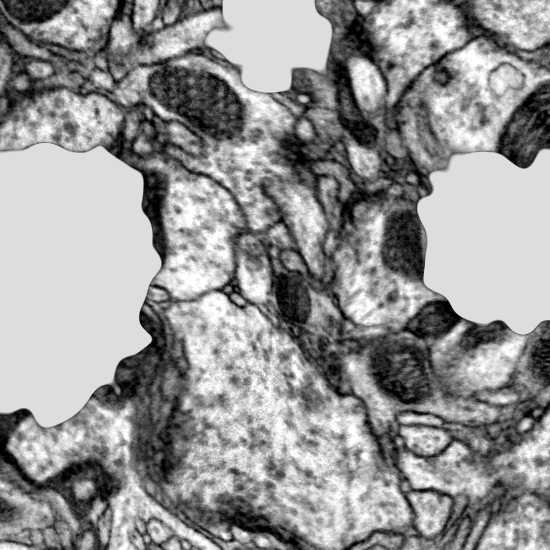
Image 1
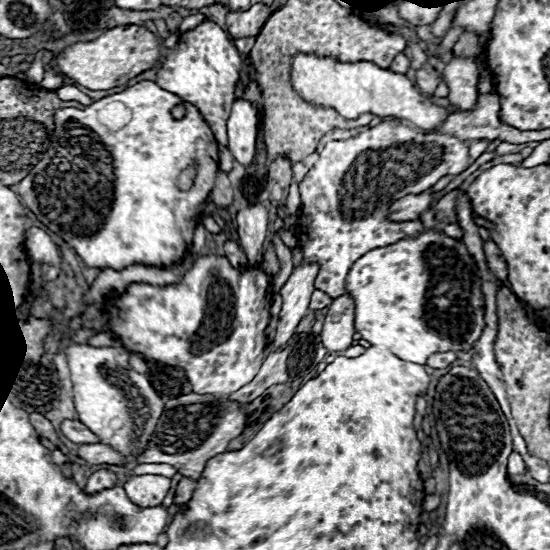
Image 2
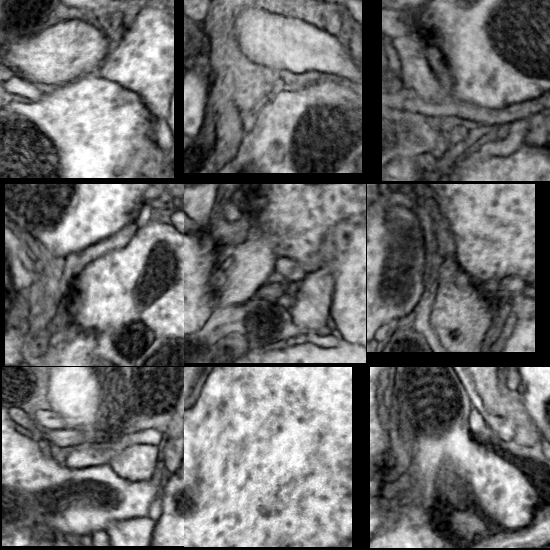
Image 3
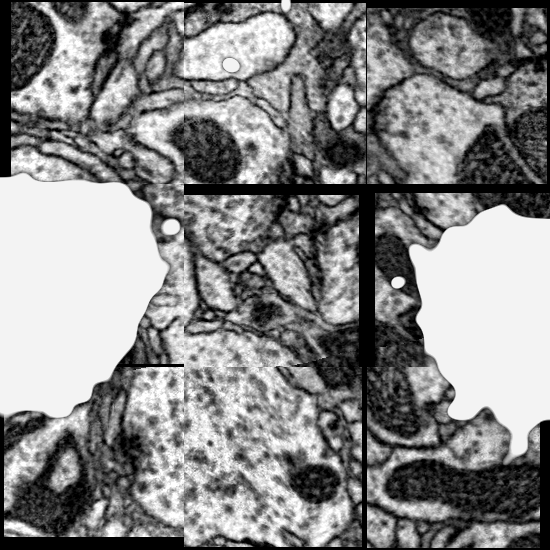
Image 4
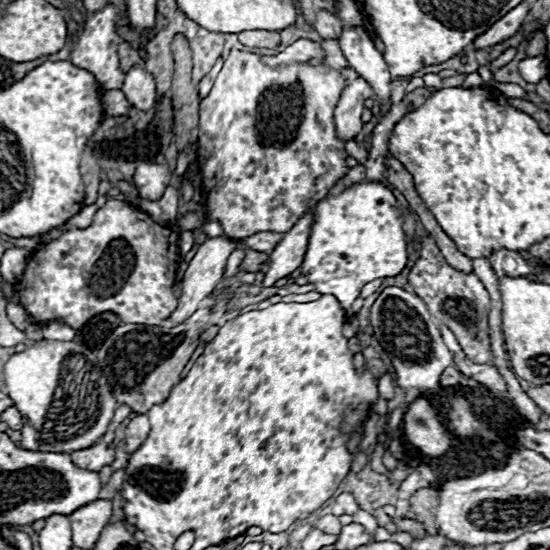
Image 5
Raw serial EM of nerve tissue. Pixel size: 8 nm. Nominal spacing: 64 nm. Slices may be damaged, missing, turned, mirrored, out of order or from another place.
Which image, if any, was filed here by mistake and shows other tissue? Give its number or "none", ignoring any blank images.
none

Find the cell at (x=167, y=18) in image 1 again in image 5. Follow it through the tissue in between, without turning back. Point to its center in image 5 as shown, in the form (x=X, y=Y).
(x=328, y=25)

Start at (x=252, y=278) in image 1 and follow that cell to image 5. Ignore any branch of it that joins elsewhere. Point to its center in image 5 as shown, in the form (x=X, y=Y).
(x=289, y=253)

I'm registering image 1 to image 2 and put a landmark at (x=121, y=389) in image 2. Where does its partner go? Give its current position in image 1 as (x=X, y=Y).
(x=477, y=342)

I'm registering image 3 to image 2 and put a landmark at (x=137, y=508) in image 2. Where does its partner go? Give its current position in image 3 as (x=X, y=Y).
(x=126, y=482)

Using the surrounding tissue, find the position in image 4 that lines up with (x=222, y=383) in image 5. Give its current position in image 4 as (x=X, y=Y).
(x=242, y=385)

